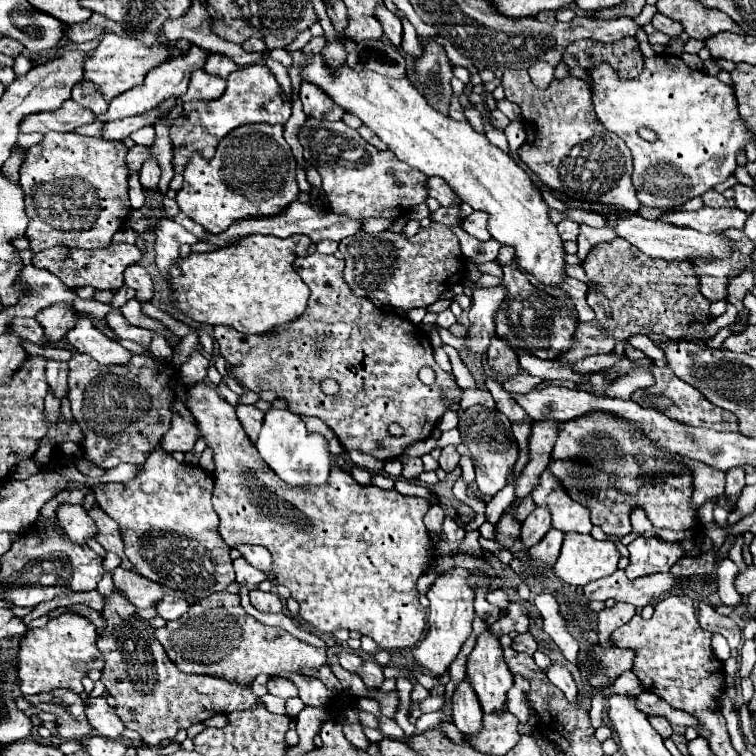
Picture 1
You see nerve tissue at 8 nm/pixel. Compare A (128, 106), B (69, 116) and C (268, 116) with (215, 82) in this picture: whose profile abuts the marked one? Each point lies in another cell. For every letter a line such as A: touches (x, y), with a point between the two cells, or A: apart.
A: touches (189, 79)
B: apart
C: touches (211, 99)

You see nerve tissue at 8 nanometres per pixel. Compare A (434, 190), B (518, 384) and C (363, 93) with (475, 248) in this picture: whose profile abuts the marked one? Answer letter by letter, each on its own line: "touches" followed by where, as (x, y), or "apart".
A: apart
B: apart
C: touches (496, 240)

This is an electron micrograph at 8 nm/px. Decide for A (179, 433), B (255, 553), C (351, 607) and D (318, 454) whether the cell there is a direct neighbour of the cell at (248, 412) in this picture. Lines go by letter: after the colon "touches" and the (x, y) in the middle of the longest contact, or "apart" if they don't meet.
A: apart
B: apart
C: touches (242, 426)
D: touches (260, 428)

